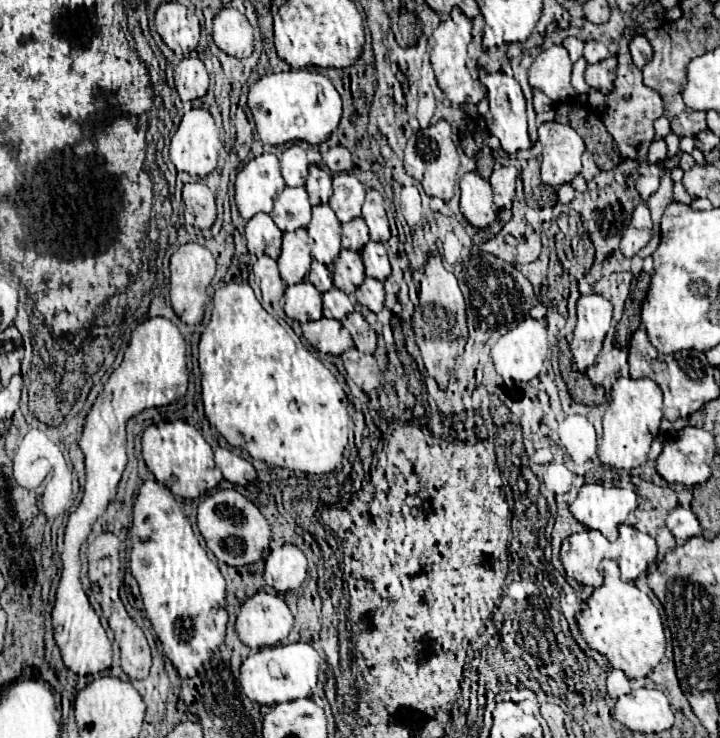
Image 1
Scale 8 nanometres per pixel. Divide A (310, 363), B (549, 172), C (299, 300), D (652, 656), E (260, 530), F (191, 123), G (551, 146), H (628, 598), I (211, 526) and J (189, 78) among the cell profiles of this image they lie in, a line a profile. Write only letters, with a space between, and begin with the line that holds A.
A
B G
C
D H
E I
F
J

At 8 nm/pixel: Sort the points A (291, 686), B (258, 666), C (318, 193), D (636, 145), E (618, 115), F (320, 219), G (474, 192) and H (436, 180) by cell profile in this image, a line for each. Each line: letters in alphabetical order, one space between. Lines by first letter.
A B
C
D E
F
G
H

